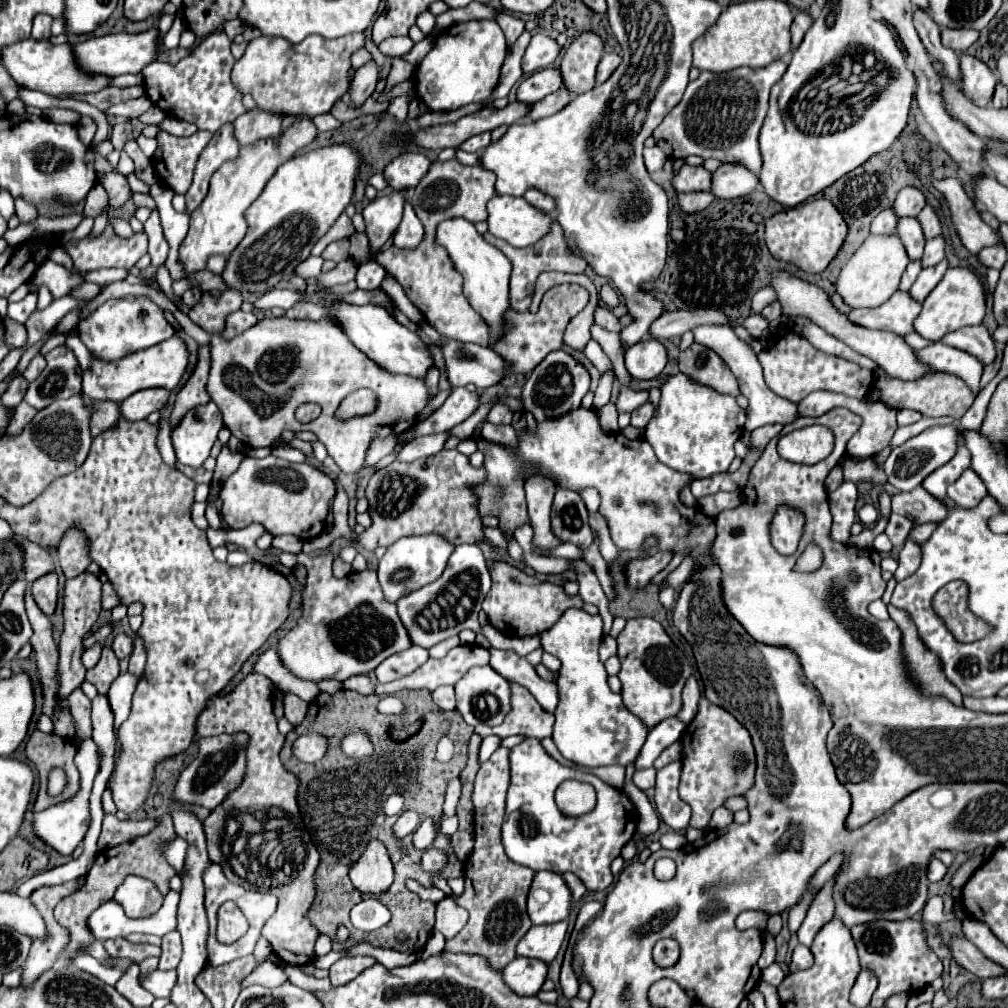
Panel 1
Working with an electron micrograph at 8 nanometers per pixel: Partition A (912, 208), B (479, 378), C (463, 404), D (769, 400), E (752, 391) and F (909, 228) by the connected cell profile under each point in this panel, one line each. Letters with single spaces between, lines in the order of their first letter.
A
B
C
D E
F

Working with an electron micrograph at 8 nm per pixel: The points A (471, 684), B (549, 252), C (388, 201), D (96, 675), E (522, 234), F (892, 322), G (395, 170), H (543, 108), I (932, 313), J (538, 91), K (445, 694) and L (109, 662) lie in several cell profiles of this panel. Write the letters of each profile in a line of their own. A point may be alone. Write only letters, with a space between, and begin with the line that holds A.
A
B
C
D L
E
F
G
H
I
J
K

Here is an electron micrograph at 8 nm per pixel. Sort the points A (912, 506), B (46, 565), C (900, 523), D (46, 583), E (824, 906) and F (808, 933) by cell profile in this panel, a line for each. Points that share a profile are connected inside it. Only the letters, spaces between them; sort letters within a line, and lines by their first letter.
A
B
C
D
E F

